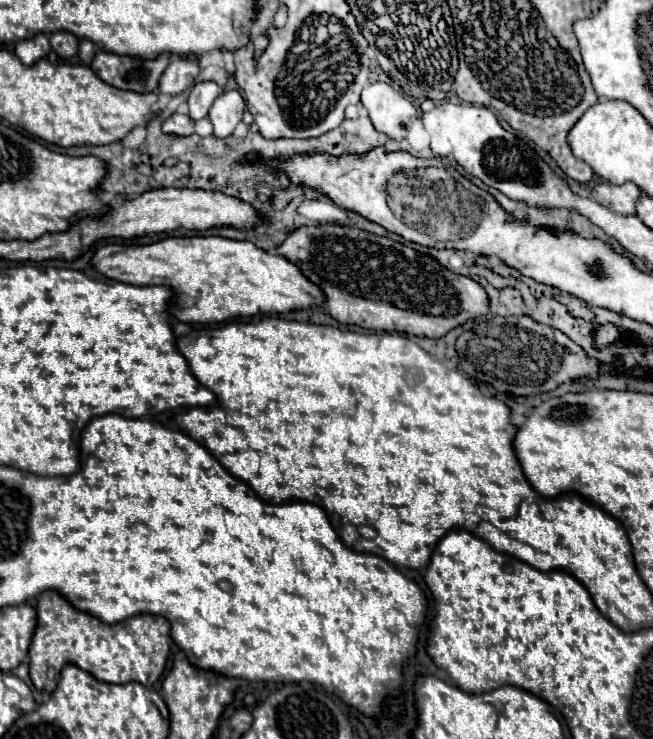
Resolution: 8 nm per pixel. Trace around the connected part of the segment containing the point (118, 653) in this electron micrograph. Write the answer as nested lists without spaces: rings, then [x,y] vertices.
[[[44,591],[40,601],[38,601],[38,627],[30,645],[30,679],[34,683],[36,689],[52,693],[56,689],[56,683],[60,679],[60,671],[66,663],[74,663],[80,669],[92,673],[98,681],[104,683],[142,683],[146,687],[152,687],[164,667],[166,667],[166,659],[170,653],[170,623],[160,617],[160,615],[136,615],[130,617],[118,625],[108,625],[108,623],[100,623],[96,617],[82,613],[78,609],[74,609],[60,593],[56,591]]]

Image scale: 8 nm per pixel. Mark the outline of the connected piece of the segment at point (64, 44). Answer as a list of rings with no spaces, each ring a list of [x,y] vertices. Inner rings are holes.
[[[64,31],[52,33],[50,35],[50,45],[56,51],[56,55],[62,57],[62,59],[68,59],[68,57],[78,53],[78,39],[72,33],[64,33]]]

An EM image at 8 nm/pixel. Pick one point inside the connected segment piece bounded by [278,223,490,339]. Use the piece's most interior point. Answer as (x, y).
(379, 284)

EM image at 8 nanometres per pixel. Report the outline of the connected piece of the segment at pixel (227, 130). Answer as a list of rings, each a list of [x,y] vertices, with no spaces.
[[[232,89],[232,91],[224,91],[212,105],[208,117],[210,123],[214,127],[214,137],[218,139],[226,139],[234,133],[236,125],[242,121],[242,113],[244,113],[246,105],[244,99],[240,95],[240,91]]]

